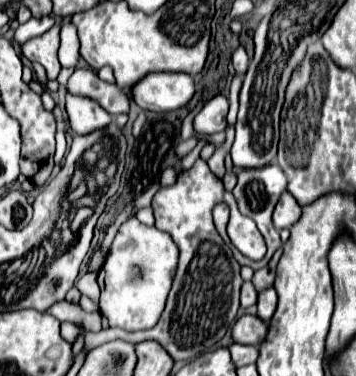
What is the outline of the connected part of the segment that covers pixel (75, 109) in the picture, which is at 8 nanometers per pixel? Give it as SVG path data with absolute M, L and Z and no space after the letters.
M67 93L67 113L71 129L77 135L87 135L99 127L107 127L107 123L113 121L111 115L93 99L69 93Z

